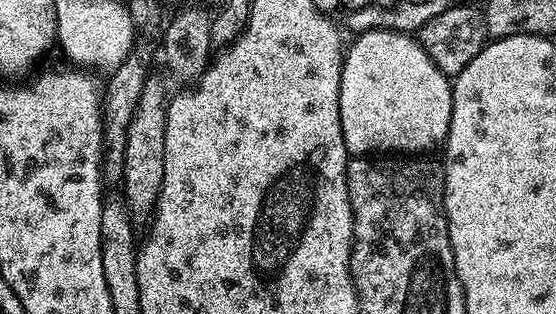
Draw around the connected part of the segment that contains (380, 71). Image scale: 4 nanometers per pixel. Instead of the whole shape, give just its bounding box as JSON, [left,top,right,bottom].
[340,29,454,157]

